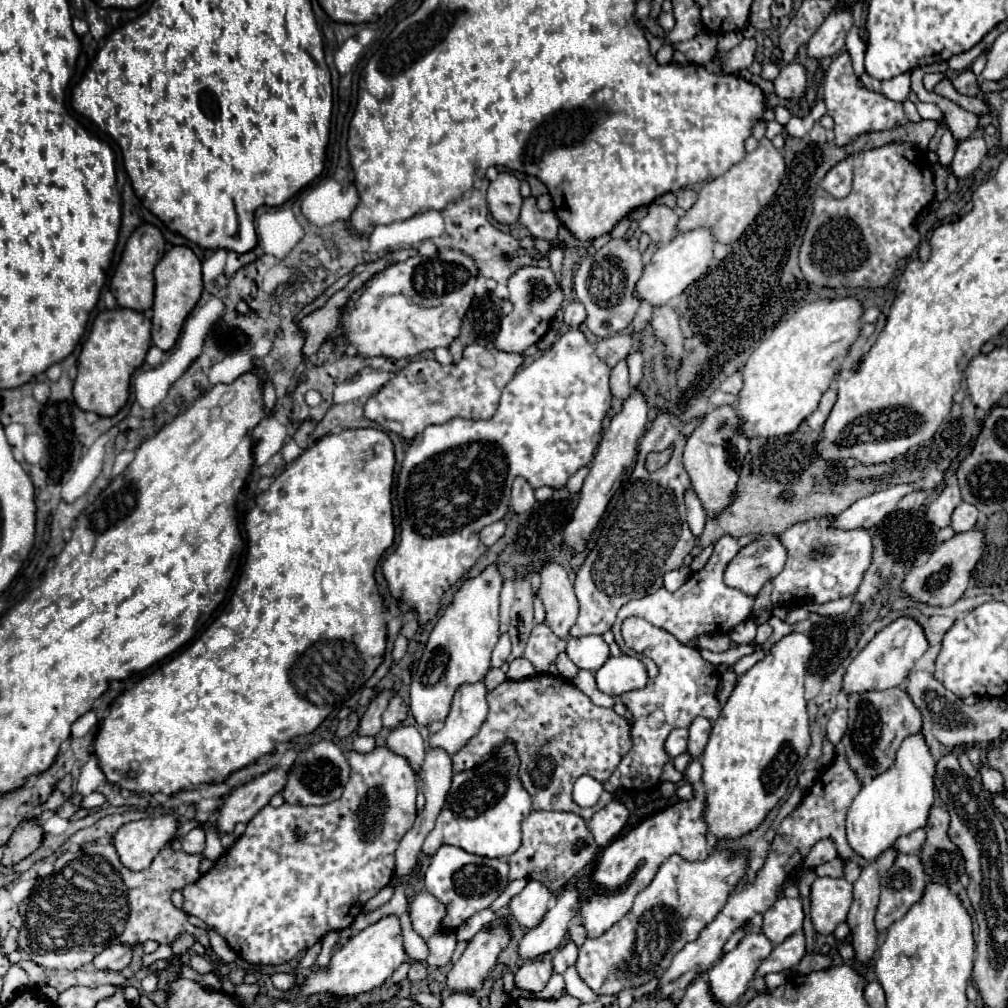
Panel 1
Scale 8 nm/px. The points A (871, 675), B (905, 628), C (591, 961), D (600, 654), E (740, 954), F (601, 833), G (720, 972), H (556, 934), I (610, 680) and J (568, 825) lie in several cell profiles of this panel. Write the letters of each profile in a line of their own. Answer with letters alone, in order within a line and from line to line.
A B
C
D
E G
F
H
I
J

